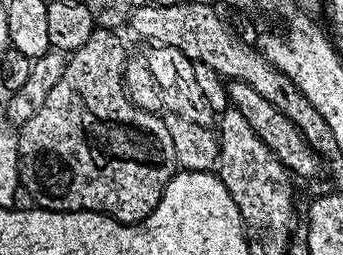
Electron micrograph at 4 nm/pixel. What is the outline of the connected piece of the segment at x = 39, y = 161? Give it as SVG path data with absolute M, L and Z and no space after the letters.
M112 30L92 32L90 38L86 38L86 43L77 52L68 56L68 65L62 78L58 78L58 86L54 86L54 90L50 90L50 94L46 94L46 102L42 102L38 114L34 114L34 118L30 118L30 122L19 125L16 141L20 159L20 182L23 190L30 192L36 206L48 208L51 212L103 212L104 215L112 217L119 224L138 224L160 205L164 187L176 175L178 165L174 158L174 142L170 139L170 130L166 130L163 119L157 113L142 110L138 106L134 106L134 102L130 102L128 89L124 87L126 75L124 44L116 35L117 33Z

